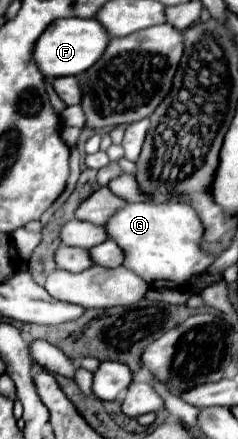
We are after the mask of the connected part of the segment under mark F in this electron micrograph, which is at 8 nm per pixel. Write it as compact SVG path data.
M78 17L56 19L38 37L34 45L36 49L32 49L32 59L38 63L44 77L80 75L82 71L92 67L96 59L100 59L100 55L104 53L104 47L108 45L108 39L110 39L108 33L104 31L104 27L100 27L96 19L78 19Z

